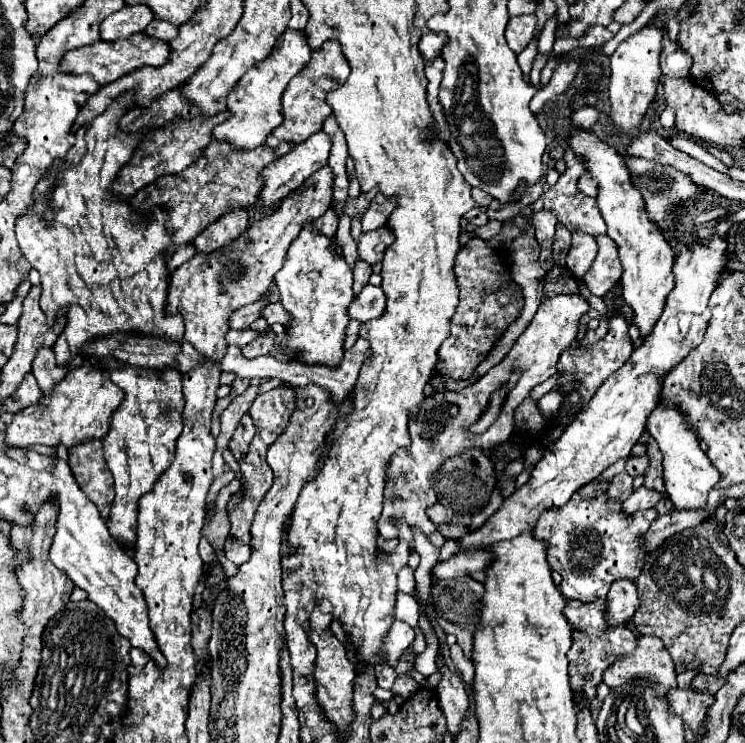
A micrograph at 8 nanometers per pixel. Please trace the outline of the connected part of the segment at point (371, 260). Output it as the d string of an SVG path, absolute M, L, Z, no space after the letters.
M387 225L373 233L363 233L359 239L359 257L369 265L375 265L385 255L389 243L393 243L393 231Z

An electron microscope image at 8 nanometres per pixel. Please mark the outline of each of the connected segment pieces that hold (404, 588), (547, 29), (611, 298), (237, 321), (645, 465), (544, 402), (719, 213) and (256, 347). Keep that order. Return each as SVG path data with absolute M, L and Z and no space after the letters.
M405 566L402 570L404 576L398 576L399 591L413 595L416 582L414 578L414 569Z
M553 15L551 19L547 19L541 37L539 37L539 55L551 55L553 51L553 43L555 43L555 27L557 27L557 15Z
M617 283L617 285L603 297L603 301L605 301L605 305L607 305L607 313L605 313L607 321L609 321L609 317L613 317L613 313L621 313L627 321L629 321L629 317L633 315L633 309L629 309L629 305L625 305L625 301L621 301L621 283Z
M263 297L261 301L257 303L251 303L251 305L245 305L241 309L237 309L237 313L233 313L233 317L229 319L229 325L231 329L247 329L255 319L261 317L261 309L267 305L267 299Z
M631 455L631 457L627 459L627 463L625 463L625 471L627 471L631 477L639 477L639 475L643 475L647 469L649 469L649 457L647 457L647 455L641 455L641 457Z
M549 391L547 395L541 397L539 407L541 407L545 413L557 413L559 407L561 407L561 393L557 393L557 391Z
M719 208L713 211L706 211L696 216L696 218L694 219L694 224L706 223L719 217L723 217L727 214L729 214L729 211L727 211L727 209L725 208Z
M267 329L267 331L259 333L259 337L255 341L251 341L249 345L243 347L243 355L247 359L259 357L259 355L267 355L273 349L273 341L275 341L275 333L271 329Z

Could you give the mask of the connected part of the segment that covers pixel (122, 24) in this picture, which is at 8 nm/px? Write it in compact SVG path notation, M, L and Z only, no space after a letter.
M125 5L121 11L109 15L101 23L101 39L103 41L115 41L123 37L131 37L133 33L139 33L153 21L153 13L149 13L147 5Z

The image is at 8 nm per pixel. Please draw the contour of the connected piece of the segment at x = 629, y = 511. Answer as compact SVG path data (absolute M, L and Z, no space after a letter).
M639 487L631 493L631 497L627 501L623 501L623 511L627 517L633 517L633 513L641 511L641 509L651 509L657 505L661 493L647 489L647 487Z

